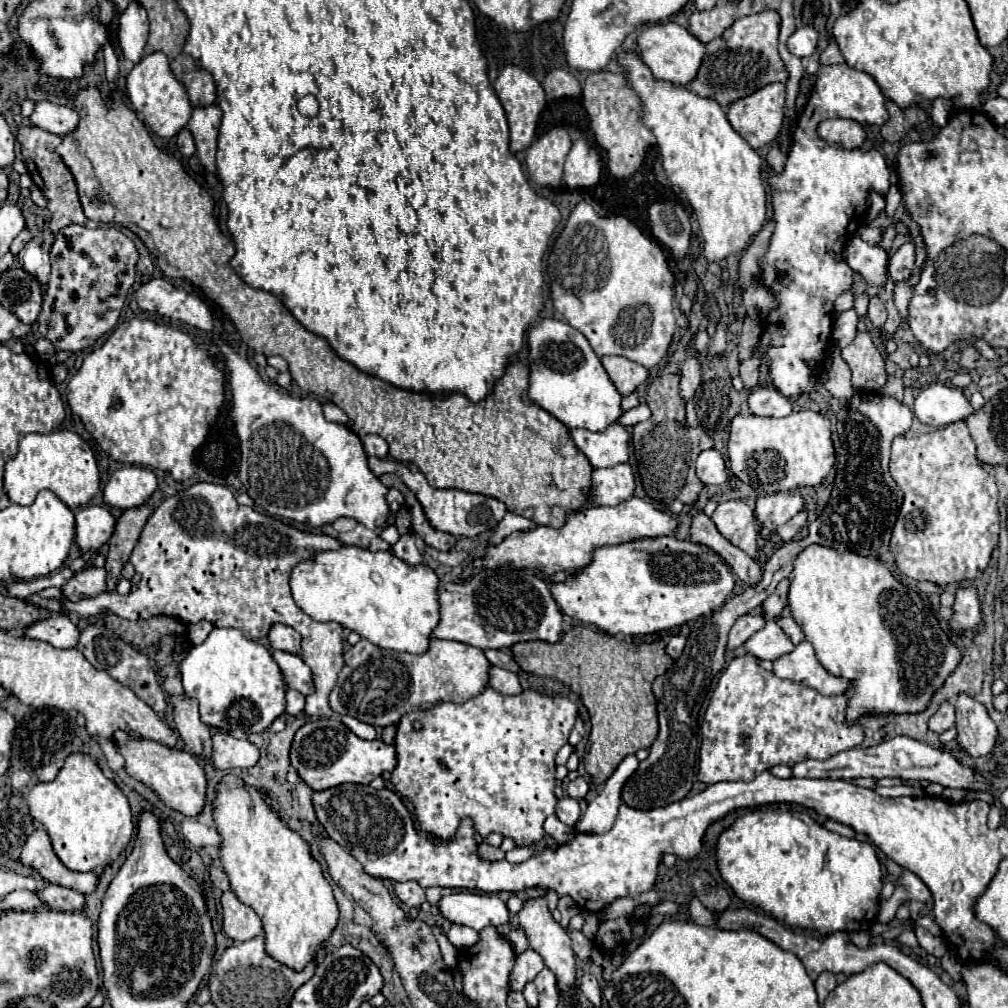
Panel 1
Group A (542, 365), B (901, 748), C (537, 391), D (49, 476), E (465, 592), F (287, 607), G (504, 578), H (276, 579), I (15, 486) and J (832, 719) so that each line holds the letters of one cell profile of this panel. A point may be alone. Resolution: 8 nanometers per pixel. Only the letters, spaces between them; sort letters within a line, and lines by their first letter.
A C
B
D I
E G
F H
J

